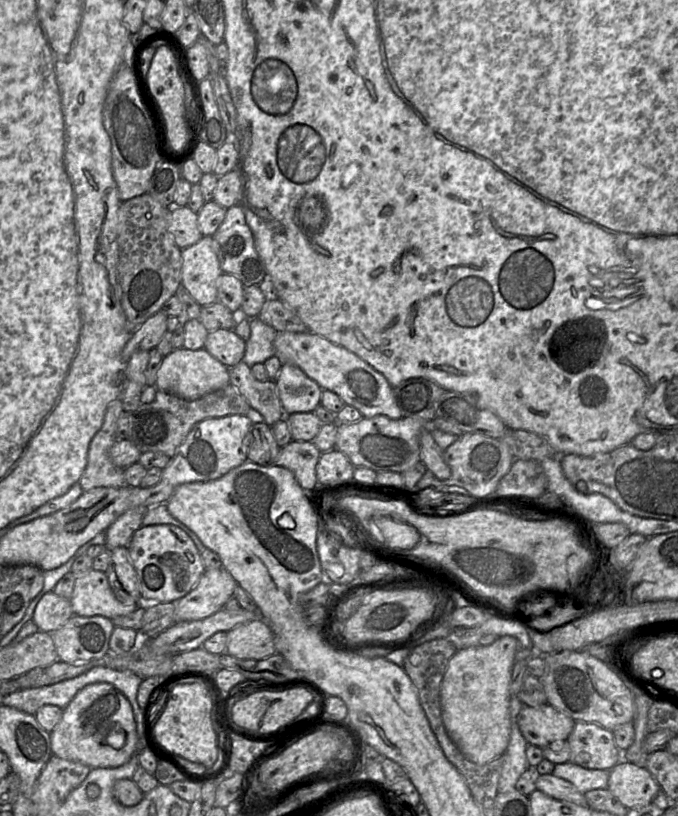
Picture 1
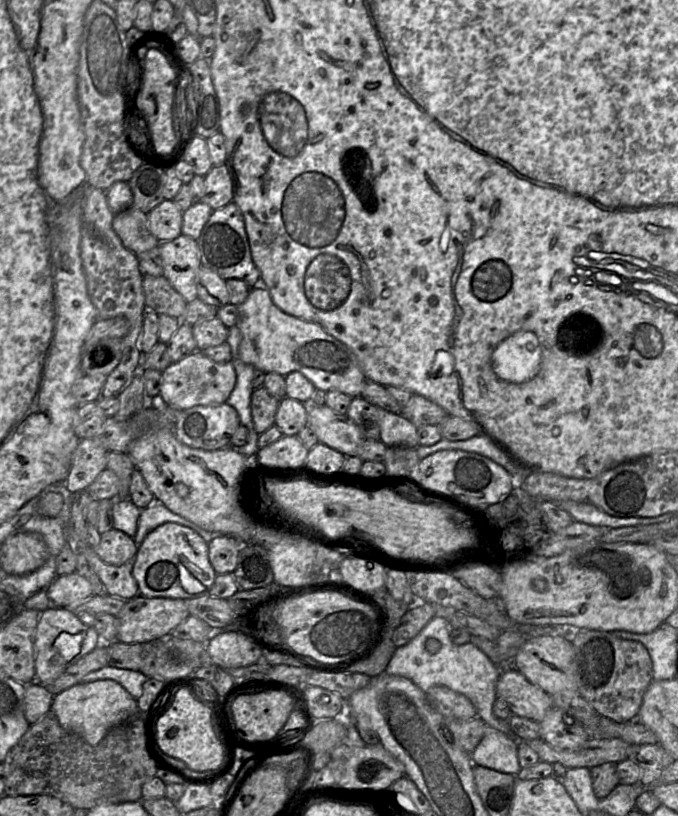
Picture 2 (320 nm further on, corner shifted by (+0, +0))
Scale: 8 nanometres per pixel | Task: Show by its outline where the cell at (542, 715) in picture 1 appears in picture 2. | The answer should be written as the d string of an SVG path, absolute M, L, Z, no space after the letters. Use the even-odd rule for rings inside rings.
M502 669L496 683L496 698L505 700L513 715L540 723L553 708L552 698L529 682L517 669Z

